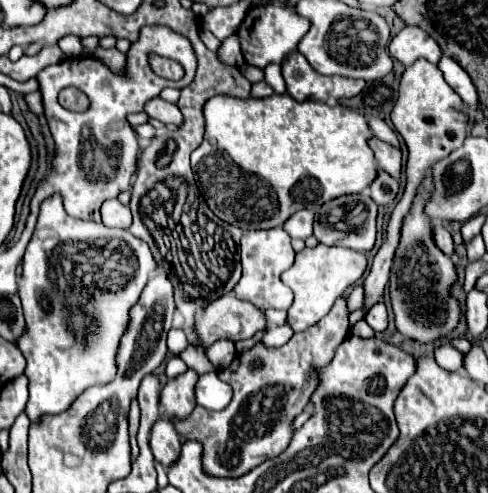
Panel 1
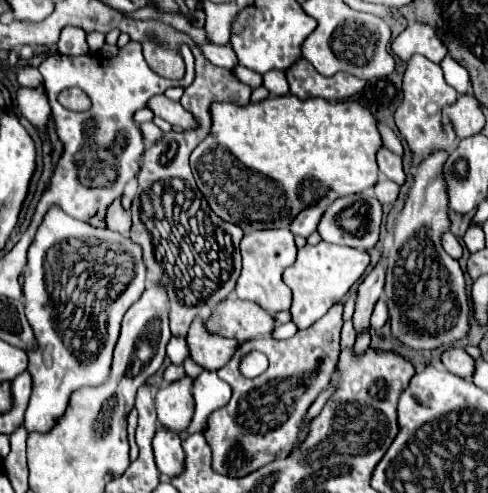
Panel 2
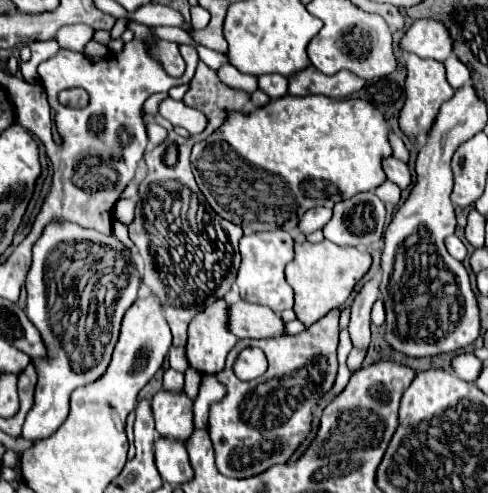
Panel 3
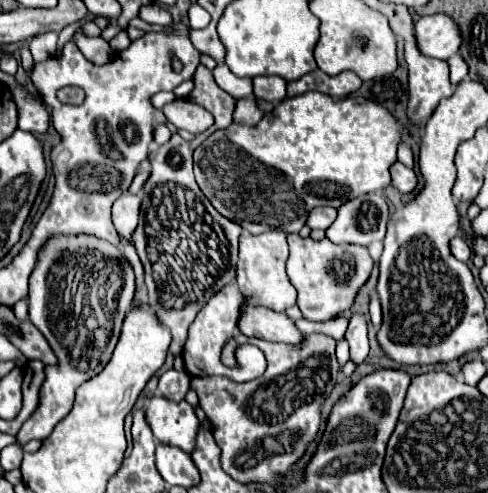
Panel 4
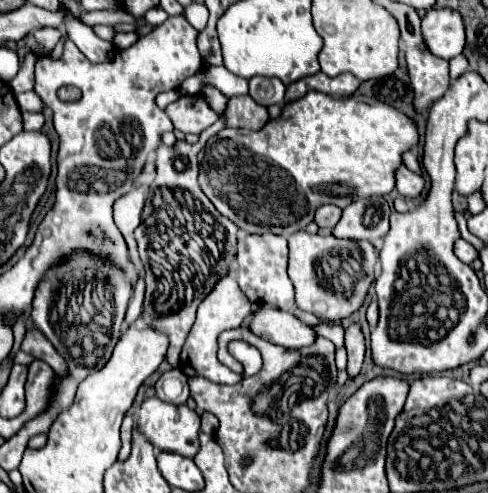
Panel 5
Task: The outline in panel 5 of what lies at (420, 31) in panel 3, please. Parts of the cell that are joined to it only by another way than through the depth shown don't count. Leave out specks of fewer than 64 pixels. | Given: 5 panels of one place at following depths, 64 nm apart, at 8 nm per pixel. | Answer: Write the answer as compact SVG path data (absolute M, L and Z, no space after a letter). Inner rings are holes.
M432 8L422 18L422 36L426 48L444 60L454 58L462 52L466 36L464 24L456 10L450 8Z

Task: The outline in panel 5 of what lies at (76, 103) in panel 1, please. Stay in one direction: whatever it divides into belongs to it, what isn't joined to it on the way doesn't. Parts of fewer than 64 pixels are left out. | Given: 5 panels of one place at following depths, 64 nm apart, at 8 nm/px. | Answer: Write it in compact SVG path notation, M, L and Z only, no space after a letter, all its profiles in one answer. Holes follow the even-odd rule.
M62 86L58 90L58 98L64 102L76 102L80 100L80 90L76 86Z

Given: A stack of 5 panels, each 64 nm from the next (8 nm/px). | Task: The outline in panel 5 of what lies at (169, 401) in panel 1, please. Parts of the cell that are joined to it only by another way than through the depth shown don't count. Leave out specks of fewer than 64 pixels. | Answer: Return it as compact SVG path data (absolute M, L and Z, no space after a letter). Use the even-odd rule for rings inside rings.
M148 398L136 412L136 422L142 430L142 434L154 444L158 450L170 450L170 452L180 452L182 456L194 458L200 442L198 442L198 432L200 432L200 416L190 410L186 404L168 404L162 402L160 398Z

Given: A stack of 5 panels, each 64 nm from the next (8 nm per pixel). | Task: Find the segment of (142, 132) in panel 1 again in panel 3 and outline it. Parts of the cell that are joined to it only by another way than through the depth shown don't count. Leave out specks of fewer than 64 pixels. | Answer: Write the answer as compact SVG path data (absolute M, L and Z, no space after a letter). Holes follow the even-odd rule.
M150 118L150 120L146 120L146 128L148 128L149 147L154 147L156 144L160 144L160 142L166 138L166 134L168 134L168 132L166 132L162 126L158 126L152 118Z

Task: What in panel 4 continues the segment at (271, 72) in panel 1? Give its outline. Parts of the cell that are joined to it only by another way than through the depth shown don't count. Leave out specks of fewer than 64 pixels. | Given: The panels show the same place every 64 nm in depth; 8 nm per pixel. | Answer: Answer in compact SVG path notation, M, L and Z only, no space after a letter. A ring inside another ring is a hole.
M256 76L254 78L254 96L276 104L286 98L286 80L280 76Z

